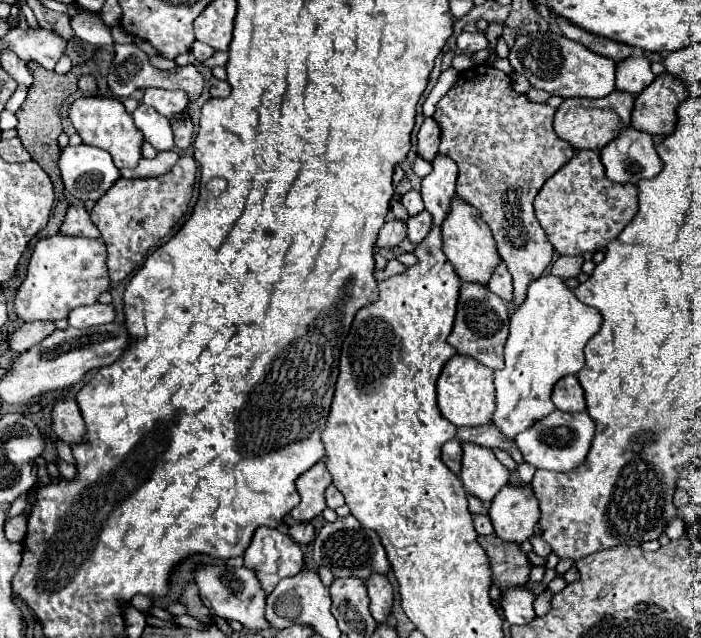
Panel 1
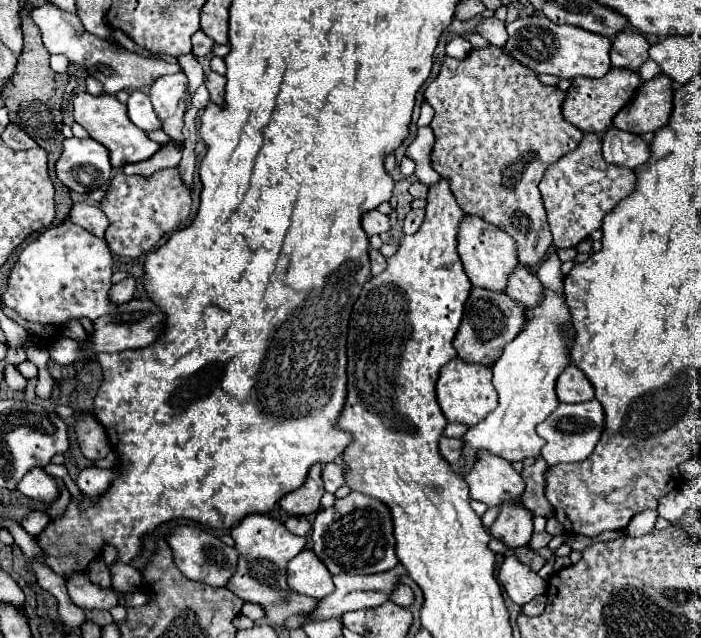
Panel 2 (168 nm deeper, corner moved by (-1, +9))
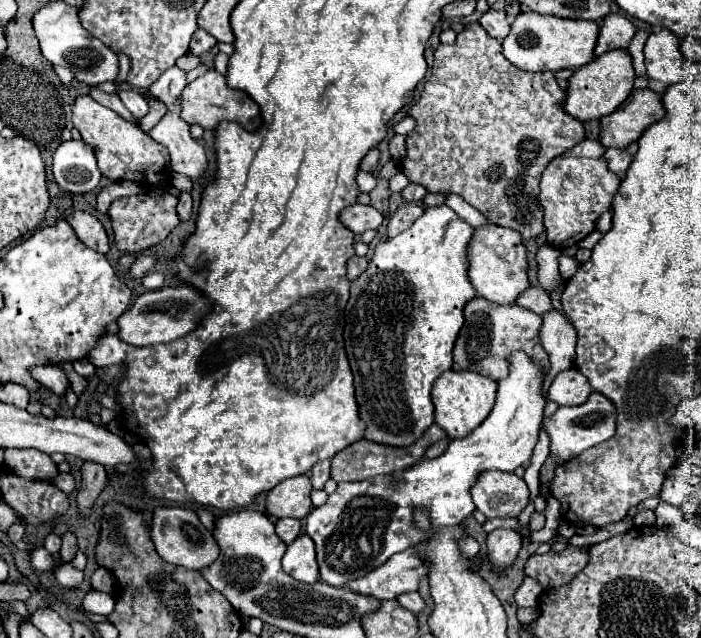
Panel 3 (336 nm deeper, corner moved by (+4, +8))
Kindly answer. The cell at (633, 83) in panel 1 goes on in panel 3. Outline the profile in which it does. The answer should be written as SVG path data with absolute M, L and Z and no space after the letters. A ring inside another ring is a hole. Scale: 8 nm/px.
M615 12L607 14L607 18L601 22L601 28L599 28L595 56L601 56L603 52L609 52L615 48L627 48L633 34L635 34L635 26L629 18Z

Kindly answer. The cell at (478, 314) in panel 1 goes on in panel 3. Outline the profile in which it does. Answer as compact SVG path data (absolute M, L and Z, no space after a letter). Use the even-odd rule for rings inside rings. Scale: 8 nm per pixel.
M477 296L471 302L467 302L463 316L465 316L465 324L453 348L453 370L455 372L463 372L463 370L477 372L481 376L487 376L499 382L509 374L509 362L507 362L509 354L519 352L519 350L529 354L531 360L543 368L543 372L549 372L547 352L543 350L539 342L539 326L543 320L535 312L525 310L517 304L513 306L493 304Z

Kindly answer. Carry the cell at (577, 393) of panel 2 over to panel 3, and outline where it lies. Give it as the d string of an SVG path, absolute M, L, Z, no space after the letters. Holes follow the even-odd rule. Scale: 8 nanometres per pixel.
M571 368L555 376L549 388L549 398L555 400L559 406L579 406L589 398L591 392L593 390L587 378L577 368Z

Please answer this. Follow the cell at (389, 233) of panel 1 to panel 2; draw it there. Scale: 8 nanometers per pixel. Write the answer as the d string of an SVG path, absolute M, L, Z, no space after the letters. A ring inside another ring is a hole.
M368 211L362 215L362 227L368 235L380 235L390 229L390 219L388 215L382 215L380 211Z

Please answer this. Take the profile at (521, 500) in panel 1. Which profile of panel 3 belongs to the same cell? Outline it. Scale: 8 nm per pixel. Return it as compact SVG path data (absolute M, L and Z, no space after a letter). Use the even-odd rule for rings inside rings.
M493 530L487 536L487 558L493 564L493 574L499 576L507 566L511 566L521 550L523 538L515 530Z

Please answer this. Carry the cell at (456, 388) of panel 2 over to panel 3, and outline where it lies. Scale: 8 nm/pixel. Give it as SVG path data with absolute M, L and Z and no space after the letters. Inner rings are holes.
M443 372L431 390L431 398L435 404L435 424L439 424L449 440L463 438L471 434L491 412L497 396L497 382L487 376L479 376L475 372Z

